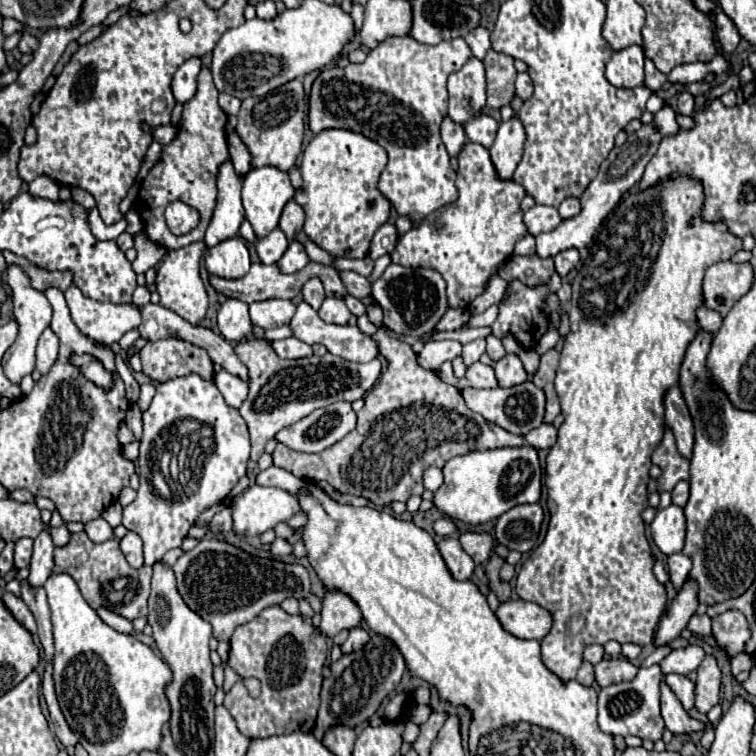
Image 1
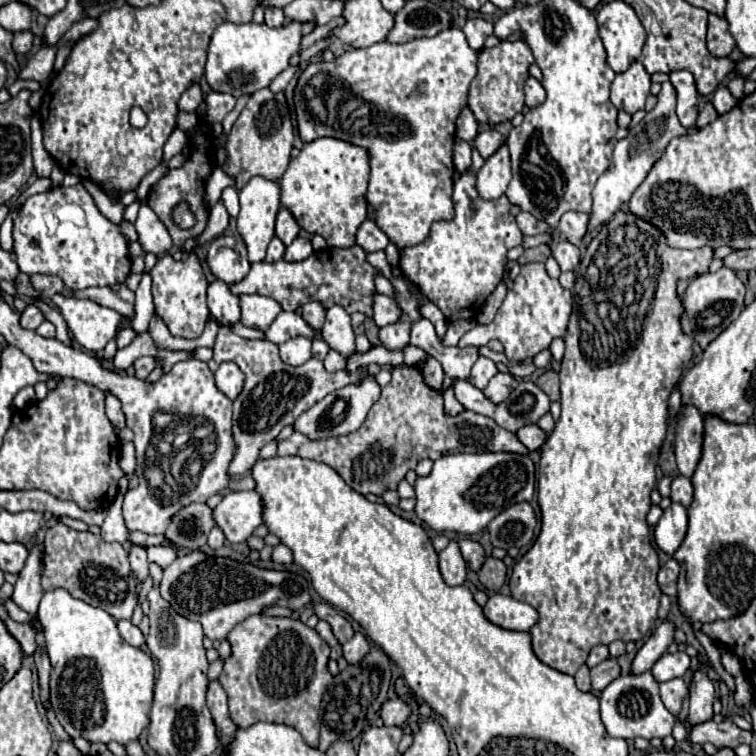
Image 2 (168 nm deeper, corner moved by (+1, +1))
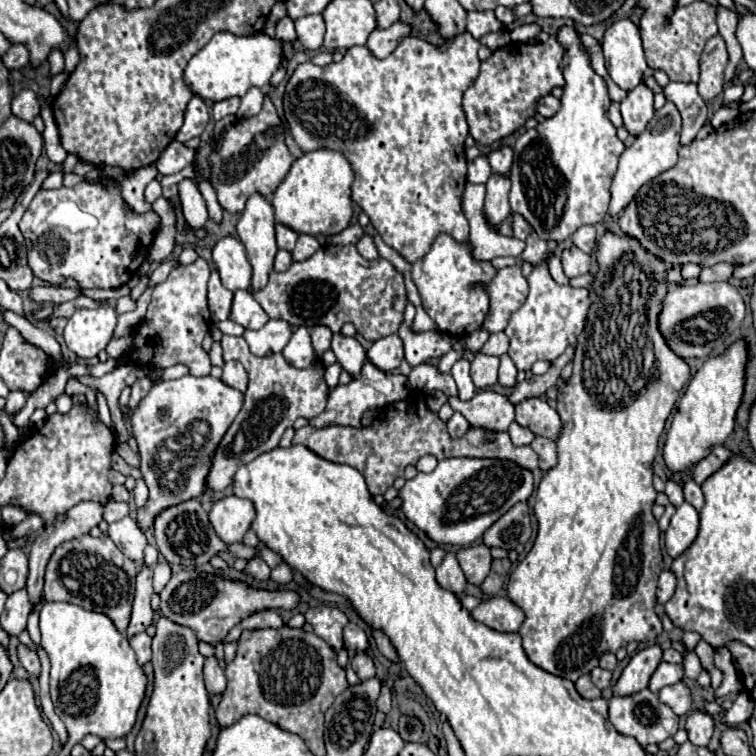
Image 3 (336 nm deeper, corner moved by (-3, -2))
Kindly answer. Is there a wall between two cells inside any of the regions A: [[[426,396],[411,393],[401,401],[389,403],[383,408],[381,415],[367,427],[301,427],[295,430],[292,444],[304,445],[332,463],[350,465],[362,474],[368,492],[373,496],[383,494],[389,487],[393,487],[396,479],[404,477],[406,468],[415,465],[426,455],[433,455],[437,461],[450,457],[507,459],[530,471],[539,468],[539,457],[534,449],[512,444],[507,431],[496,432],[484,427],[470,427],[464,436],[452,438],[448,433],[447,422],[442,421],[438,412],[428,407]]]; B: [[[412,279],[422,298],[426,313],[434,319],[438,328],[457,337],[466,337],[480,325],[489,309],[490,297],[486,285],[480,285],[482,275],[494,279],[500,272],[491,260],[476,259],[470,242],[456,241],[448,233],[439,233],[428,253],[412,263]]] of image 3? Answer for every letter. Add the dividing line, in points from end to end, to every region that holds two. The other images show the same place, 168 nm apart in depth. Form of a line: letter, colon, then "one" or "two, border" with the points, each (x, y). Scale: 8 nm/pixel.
A: one
B: one

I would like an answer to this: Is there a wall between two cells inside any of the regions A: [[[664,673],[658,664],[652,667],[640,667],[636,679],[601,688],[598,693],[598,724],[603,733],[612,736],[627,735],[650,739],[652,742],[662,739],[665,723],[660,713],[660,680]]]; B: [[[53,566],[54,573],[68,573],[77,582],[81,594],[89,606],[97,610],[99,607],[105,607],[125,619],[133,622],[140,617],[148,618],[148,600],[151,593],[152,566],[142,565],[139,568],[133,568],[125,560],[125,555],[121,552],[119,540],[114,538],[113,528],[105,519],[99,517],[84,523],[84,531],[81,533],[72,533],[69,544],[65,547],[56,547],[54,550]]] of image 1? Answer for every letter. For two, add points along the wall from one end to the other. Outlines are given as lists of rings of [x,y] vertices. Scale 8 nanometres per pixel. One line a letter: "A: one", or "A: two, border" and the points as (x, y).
A: one
B: two, border (84, 531), (93, 542), (98, 543), (108, 538), (113, 538)

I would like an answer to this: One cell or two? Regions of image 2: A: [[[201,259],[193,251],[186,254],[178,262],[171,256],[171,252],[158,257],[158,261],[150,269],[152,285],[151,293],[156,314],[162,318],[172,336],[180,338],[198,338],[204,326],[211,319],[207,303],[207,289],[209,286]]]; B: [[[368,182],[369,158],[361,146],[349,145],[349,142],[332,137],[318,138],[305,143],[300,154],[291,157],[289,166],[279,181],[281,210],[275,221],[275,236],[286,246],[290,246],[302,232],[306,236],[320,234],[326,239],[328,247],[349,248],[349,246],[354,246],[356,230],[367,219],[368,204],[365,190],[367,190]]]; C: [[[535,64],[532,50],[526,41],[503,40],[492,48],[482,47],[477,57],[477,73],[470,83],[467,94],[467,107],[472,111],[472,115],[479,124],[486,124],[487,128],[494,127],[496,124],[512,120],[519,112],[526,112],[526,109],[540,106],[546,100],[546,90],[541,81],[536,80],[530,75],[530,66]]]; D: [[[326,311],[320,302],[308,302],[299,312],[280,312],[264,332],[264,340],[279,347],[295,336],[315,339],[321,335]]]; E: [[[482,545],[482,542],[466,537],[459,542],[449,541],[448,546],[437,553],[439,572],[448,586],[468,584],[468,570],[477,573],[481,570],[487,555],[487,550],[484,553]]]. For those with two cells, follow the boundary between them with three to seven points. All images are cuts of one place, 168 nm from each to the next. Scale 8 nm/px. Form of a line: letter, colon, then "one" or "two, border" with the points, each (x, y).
A: one
B: two, border (281, 208), (283, 207), (293, 217), (302, 231)
C: two, border (530, 76), (523, 85), (524, 106), (526, 108)
D: two, border (299, 312), (300, 316), (319, 335)
E: two, border (457, 542), (459, 551), (468, 569)

